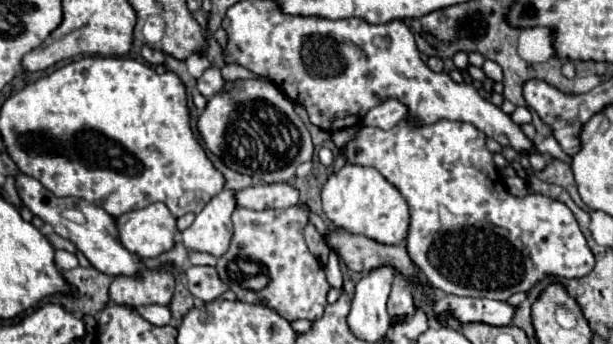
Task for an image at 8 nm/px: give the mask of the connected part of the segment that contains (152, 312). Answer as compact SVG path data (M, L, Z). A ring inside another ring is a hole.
M147 305L147 307L139 307L137 309L139 315L143 319L147 319L153 325L171 325L173 317L171 317L171 309L167 305Z

